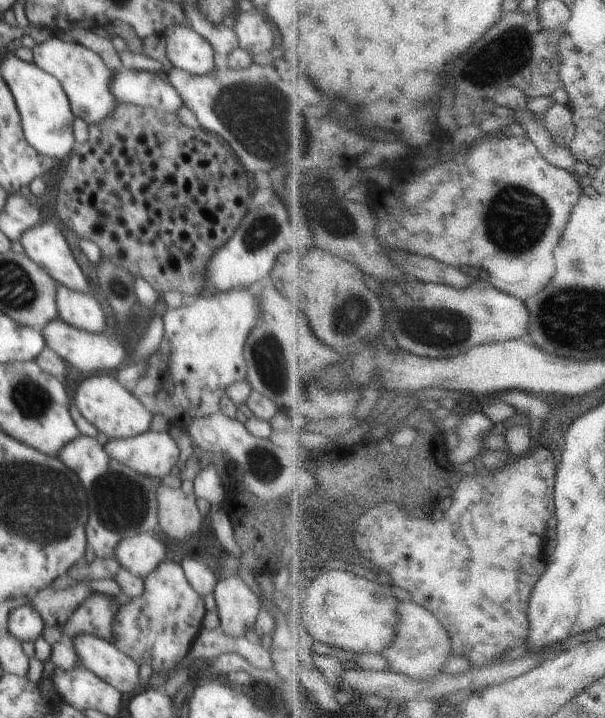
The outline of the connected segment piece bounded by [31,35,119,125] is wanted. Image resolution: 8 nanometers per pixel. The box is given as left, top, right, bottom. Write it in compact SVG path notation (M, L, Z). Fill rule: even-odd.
M57 35L46 38L44 42L31 45L33 62L48 74L54 75L62 85L64 94L68 97L72 114L82 118L88 125L92 122L102 122L102 118L114 114L119 102L108 90L108 84L114 80L114 70L110 70L100 54L80 43L65 42Z

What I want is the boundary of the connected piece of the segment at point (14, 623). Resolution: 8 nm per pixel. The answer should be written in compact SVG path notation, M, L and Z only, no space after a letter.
M31 605L20 606L9 615L9 630L23 642L35 642L41 636L45 623Z

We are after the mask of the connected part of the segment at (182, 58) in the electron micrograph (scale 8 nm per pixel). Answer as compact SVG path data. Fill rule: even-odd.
M189 24L169 26L163 37L167 67L176 67L196 76L206 76L215 69L214 49Z

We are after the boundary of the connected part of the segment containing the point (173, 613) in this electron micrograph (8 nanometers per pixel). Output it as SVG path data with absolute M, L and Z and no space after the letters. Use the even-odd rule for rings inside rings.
M163 561L155 572L150 572L144 577L145 590L143 594L134 597L132 602L124 604L116 616L114 630L116 642L114 644L122 650L129 658L135 660L140 666L142 664L152 664L154 672L164 671L171 674L178 666L180 660L191 650L202 629L202 622L207 614L205 608L205 598L200 596L190 582L186 580L186 574L178 562Z

